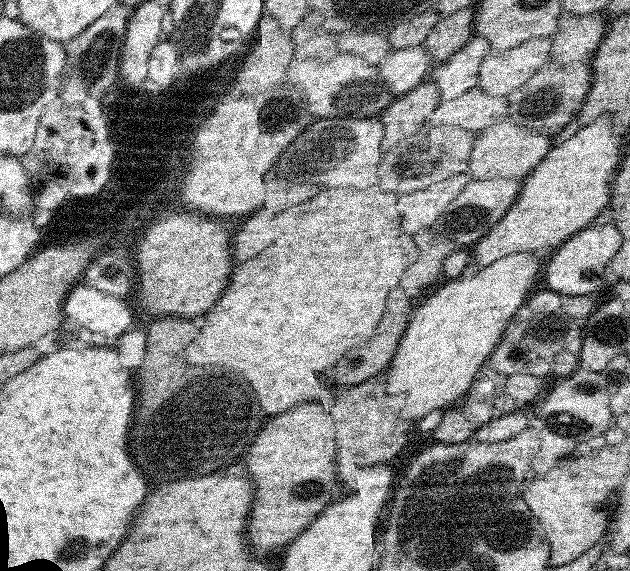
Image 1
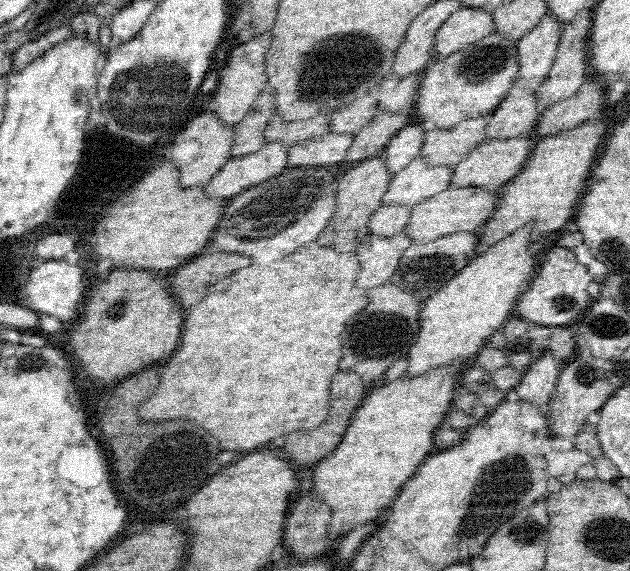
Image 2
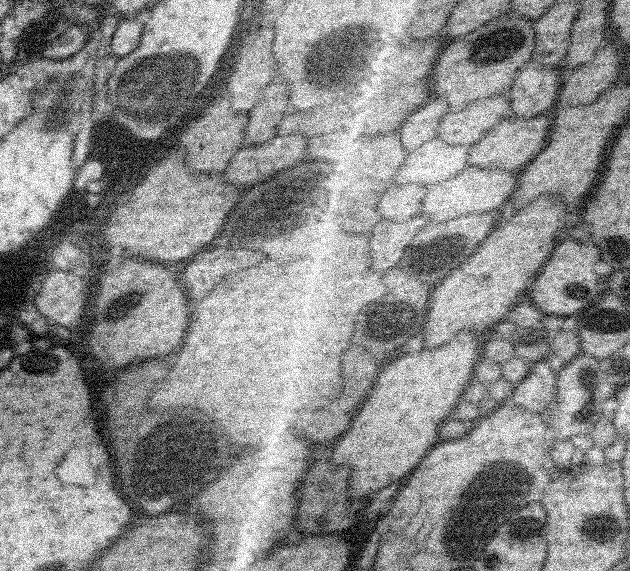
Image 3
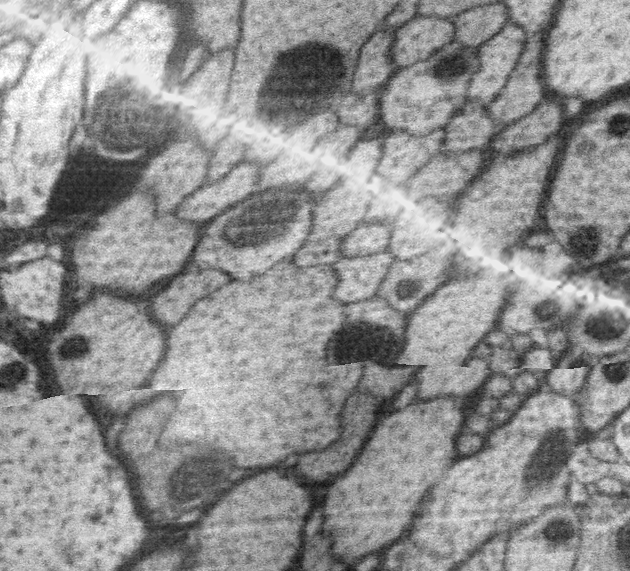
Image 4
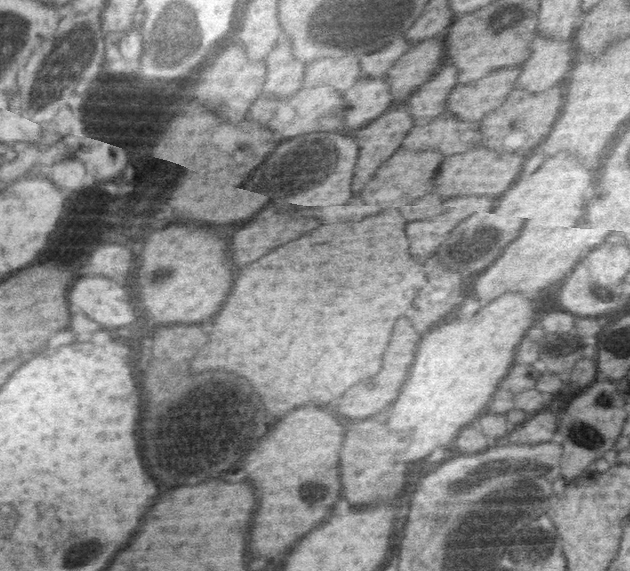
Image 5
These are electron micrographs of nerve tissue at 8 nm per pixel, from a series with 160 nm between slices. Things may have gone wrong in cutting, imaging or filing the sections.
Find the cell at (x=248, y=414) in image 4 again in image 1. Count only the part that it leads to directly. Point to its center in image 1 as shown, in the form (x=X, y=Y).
(x=300, y=290)

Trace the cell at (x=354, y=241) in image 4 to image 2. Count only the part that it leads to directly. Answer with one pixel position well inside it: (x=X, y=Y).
(x=389, y=220)

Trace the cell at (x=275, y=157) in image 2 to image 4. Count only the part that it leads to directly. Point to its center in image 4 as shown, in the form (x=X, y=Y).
(x=201, y=206)

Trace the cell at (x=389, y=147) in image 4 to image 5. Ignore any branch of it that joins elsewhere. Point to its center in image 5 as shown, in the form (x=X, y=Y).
(x=469, y=103)

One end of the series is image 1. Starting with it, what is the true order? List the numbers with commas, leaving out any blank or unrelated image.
1, 5, 3, 2, 4

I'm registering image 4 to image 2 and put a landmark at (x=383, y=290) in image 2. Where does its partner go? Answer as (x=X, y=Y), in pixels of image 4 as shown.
(x=375, y=295)

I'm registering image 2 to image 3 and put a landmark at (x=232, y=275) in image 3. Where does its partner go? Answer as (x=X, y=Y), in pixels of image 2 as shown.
(x=234, y=268)

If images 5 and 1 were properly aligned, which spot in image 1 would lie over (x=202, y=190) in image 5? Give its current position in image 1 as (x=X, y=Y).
(x=187, y=199)

